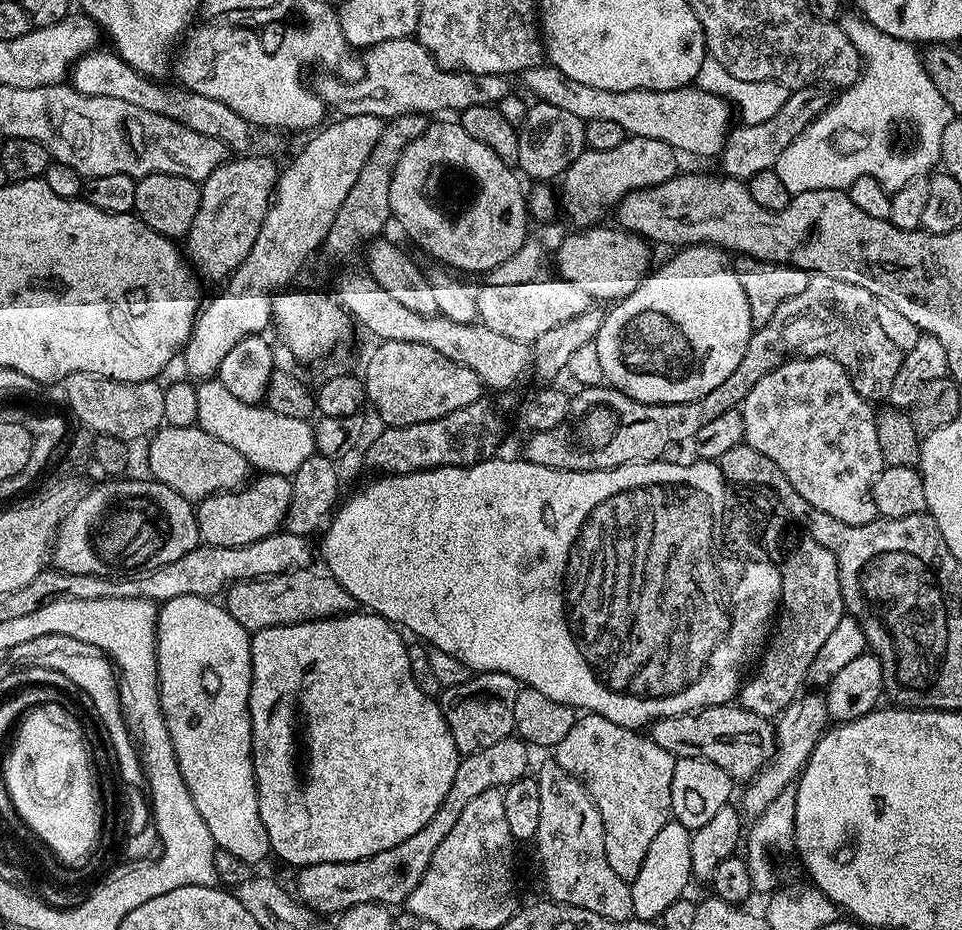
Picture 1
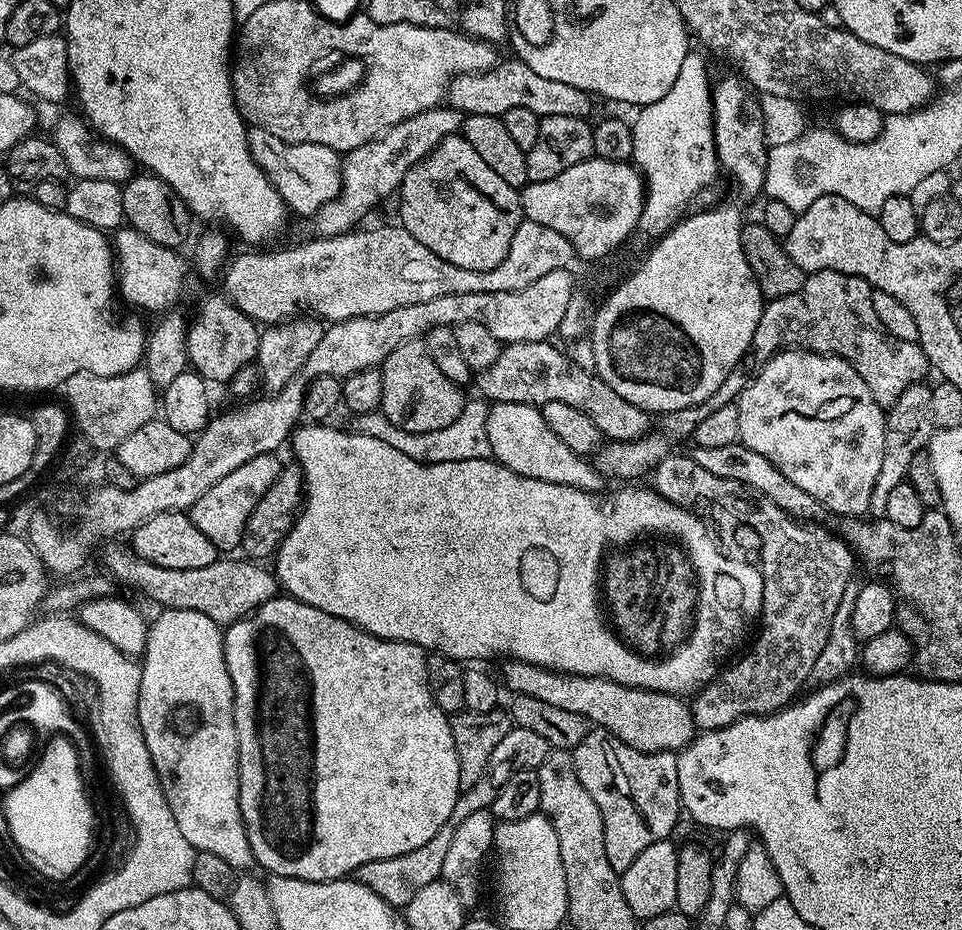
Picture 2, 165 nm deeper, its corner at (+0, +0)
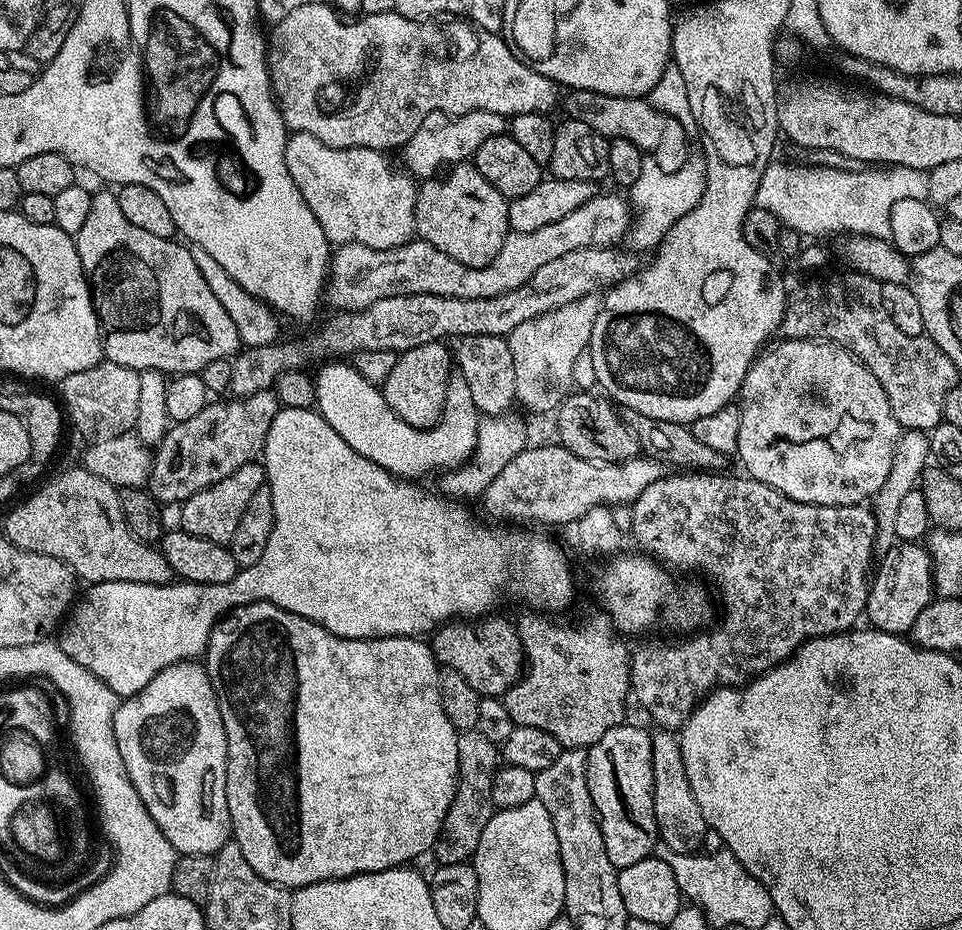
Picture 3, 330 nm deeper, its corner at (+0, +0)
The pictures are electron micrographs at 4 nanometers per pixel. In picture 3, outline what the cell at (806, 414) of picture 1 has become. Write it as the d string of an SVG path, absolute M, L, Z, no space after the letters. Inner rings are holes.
M781 339L779 343L777 348L769 347L767 351L757 356L740 387L738 403L742 414L742 430L738 430L736 456L744 463L743 471L752 479L760 480L766 486L798 502L821 504L822 506L850 506L871 501L882 486L882 482L886 482L886 474L890 474L890 466L894 462L894 450L902 431L900 423L894 418L894 410L886 398L886 390L882 390L878 378L870 374L870 370L861 360L857 360L852 353L836 344L829 344L822 340L785 339Z

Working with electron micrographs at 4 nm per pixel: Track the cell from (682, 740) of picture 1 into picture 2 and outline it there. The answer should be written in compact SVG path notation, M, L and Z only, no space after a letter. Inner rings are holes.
M505 659L501 678L516 696L538 698L546 706L570 710L593 725L605 728L614 738L643 752L675 752L688 747L694 739L692 709L683 704L679 695L655 692L645 688L631 688L603 676L572 676L569 672L555 672L530 662Z

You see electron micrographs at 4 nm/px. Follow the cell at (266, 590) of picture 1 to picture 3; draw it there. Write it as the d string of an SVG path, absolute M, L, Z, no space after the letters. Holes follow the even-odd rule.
M83 466L54 477L33 496L26 497L5 518L2 532L14 546L58 558L81 581L88 580L89 585L102 582L170 584L174 580L163 551L131 532L119 505L118 489L98 478L98 474L90 474Z

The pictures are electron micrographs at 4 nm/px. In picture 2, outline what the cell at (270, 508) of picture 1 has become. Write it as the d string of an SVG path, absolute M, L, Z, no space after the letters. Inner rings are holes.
M275 452L250 458L250 462L245 462L243 466L238 466L238 470L226 474L226 478L214 482L214 486L210 486L210 490L206 490L206 494L202 494L198 502L194 502L190 510L194 526L198 526L198 530L202 530L202 534L206 534L206 538L210 538L210 542L214 542L214 546L221 553L232 554L235 553L232 551L240 548L246 522L254 511L254 506L258 506L262 494L266 494L274 478L278 478L282 467L280 458Z

